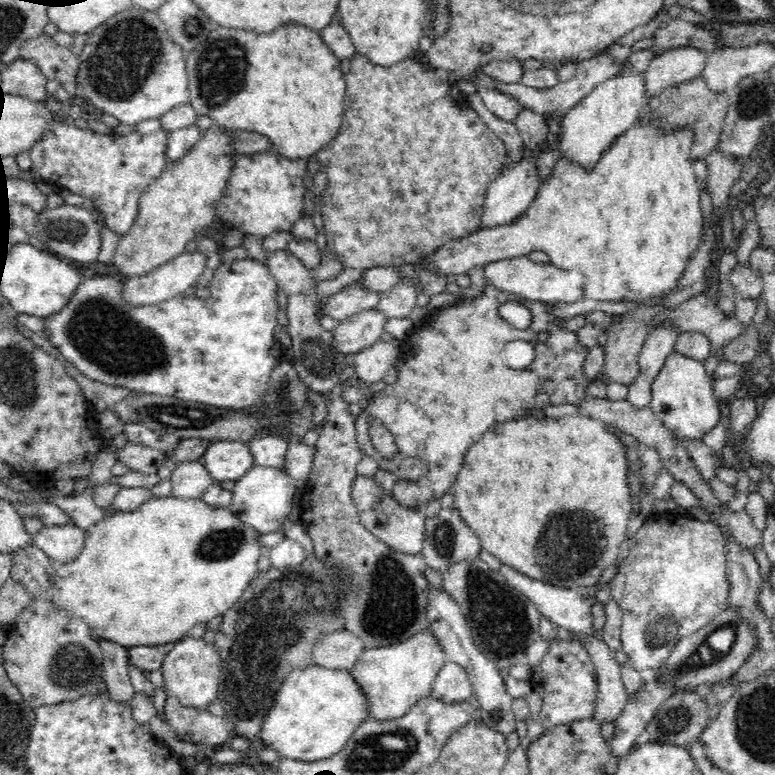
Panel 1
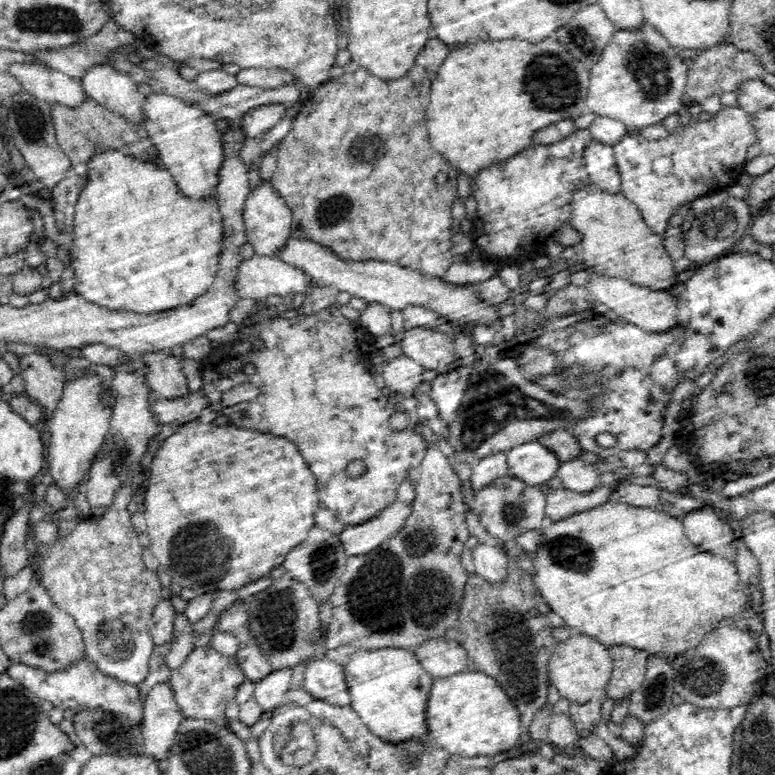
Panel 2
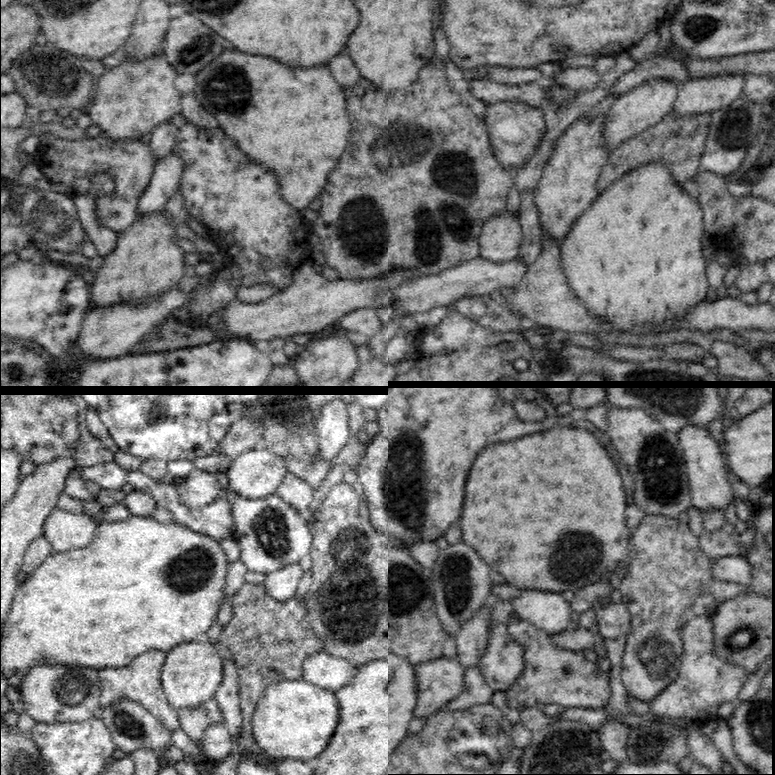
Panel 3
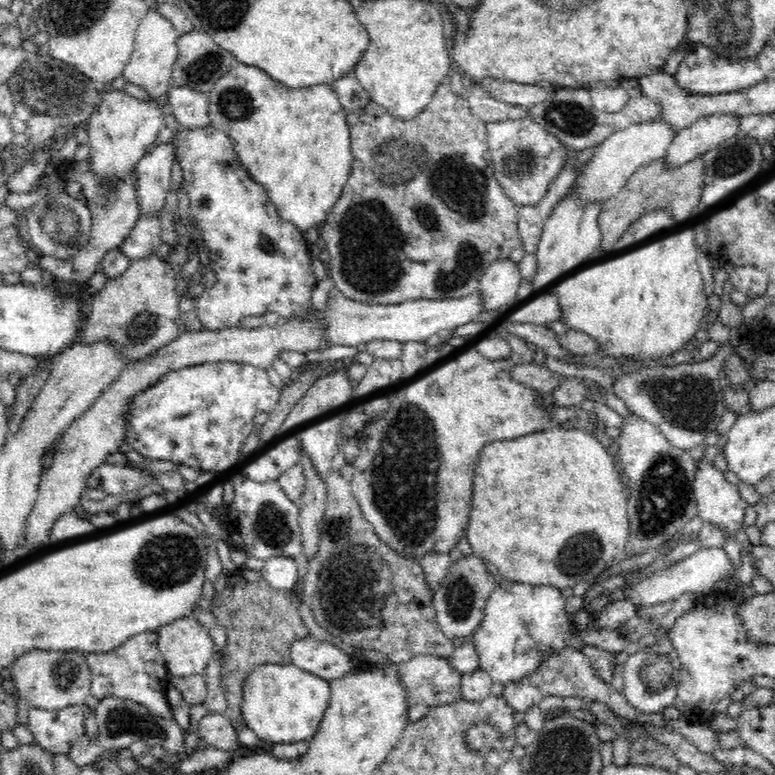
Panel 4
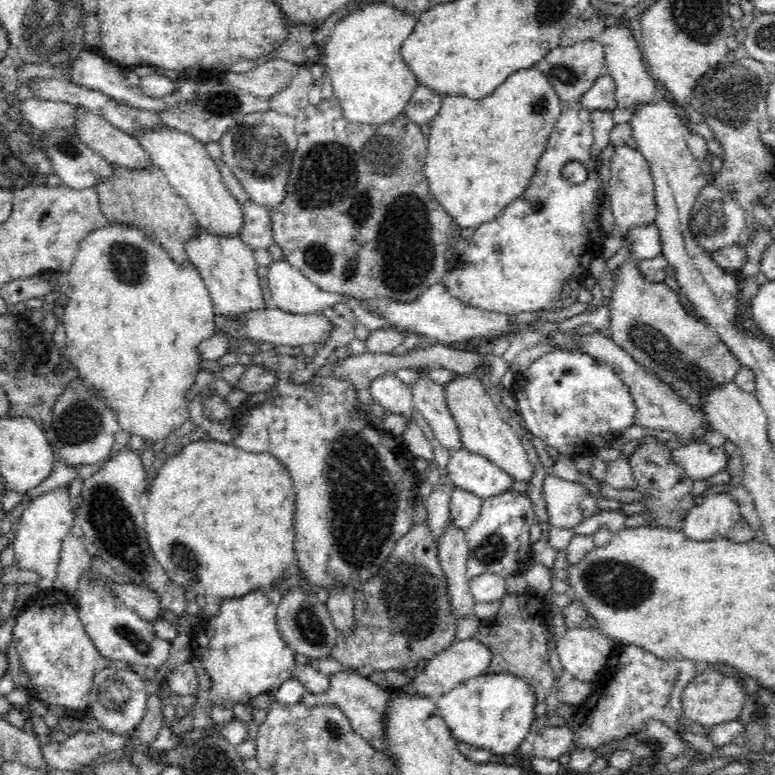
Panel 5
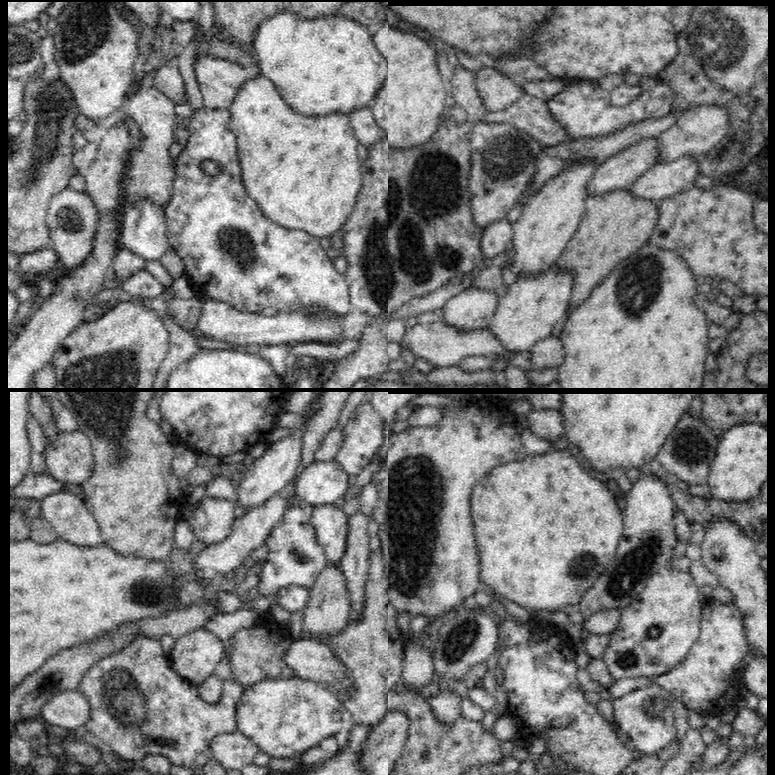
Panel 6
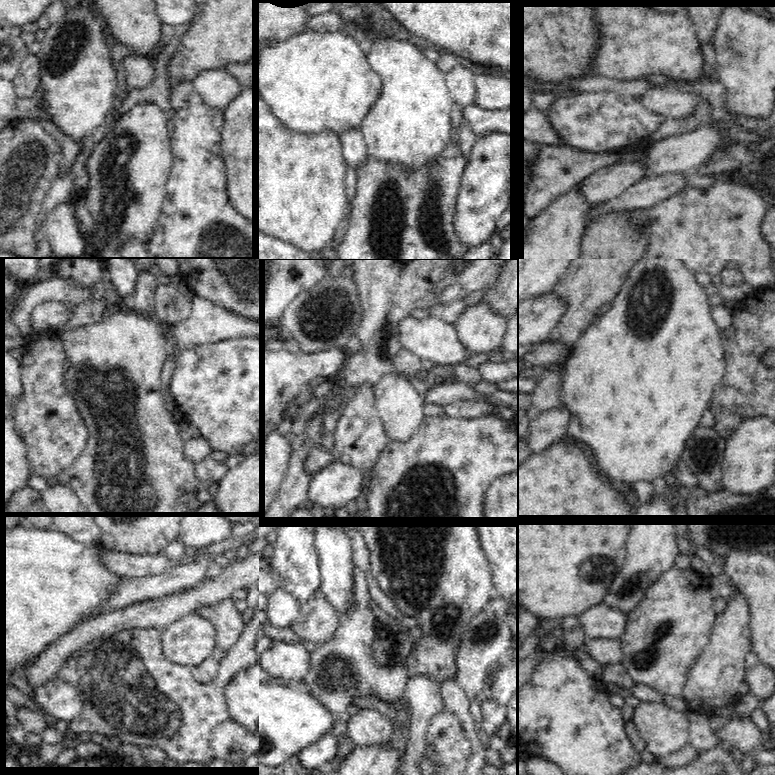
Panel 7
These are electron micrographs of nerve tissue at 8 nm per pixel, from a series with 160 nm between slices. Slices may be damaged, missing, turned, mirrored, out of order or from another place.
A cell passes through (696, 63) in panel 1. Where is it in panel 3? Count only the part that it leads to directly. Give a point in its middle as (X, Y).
(633, 113)

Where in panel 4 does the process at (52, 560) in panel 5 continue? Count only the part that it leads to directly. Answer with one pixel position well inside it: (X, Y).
(718, 502)

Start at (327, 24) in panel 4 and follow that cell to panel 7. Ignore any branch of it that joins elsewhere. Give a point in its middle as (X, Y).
(318, 81)

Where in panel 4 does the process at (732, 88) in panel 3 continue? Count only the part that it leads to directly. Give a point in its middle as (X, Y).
(713, 130)

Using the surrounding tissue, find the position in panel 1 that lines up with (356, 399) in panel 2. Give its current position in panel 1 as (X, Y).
(418, 399)

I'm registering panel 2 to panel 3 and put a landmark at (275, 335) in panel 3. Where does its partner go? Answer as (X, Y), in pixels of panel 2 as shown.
(499, 337)

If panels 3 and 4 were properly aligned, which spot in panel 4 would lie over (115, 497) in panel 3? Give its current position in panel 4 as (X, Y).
(123, 506)

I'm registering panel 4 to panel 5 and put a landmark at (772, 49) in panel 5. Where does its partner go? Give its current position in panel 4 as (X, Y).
(5, 54)

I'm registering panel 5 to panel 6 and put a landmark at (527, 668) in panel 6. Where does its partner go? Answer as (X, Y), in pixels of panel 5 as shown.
(238, 662)

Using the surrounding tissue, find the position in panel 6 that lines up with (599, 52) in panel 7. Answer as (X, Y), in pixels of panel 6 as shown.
(584, 51)

